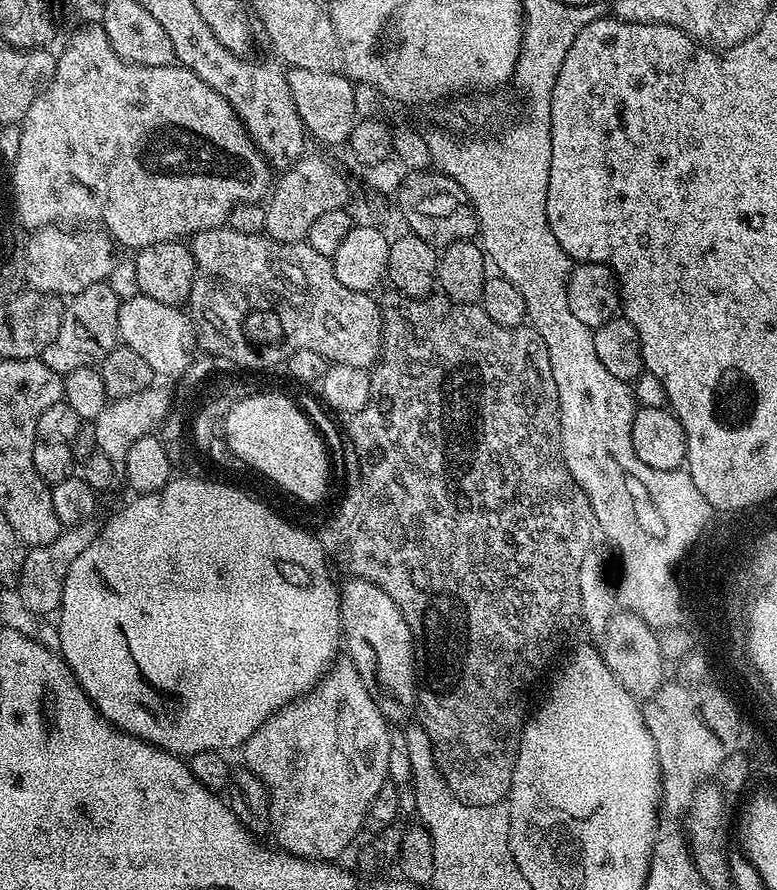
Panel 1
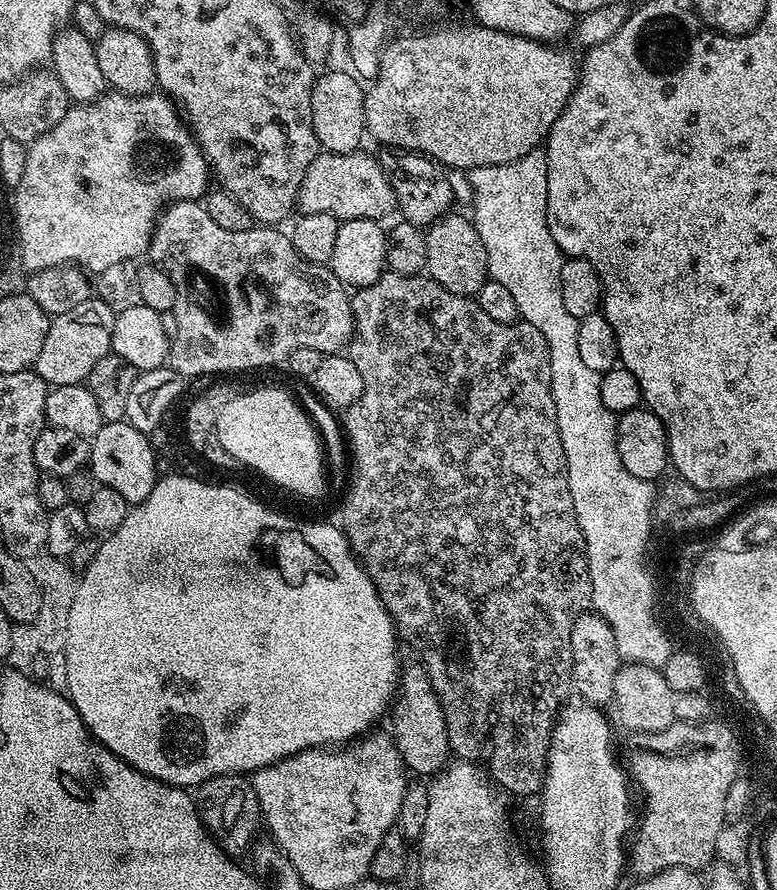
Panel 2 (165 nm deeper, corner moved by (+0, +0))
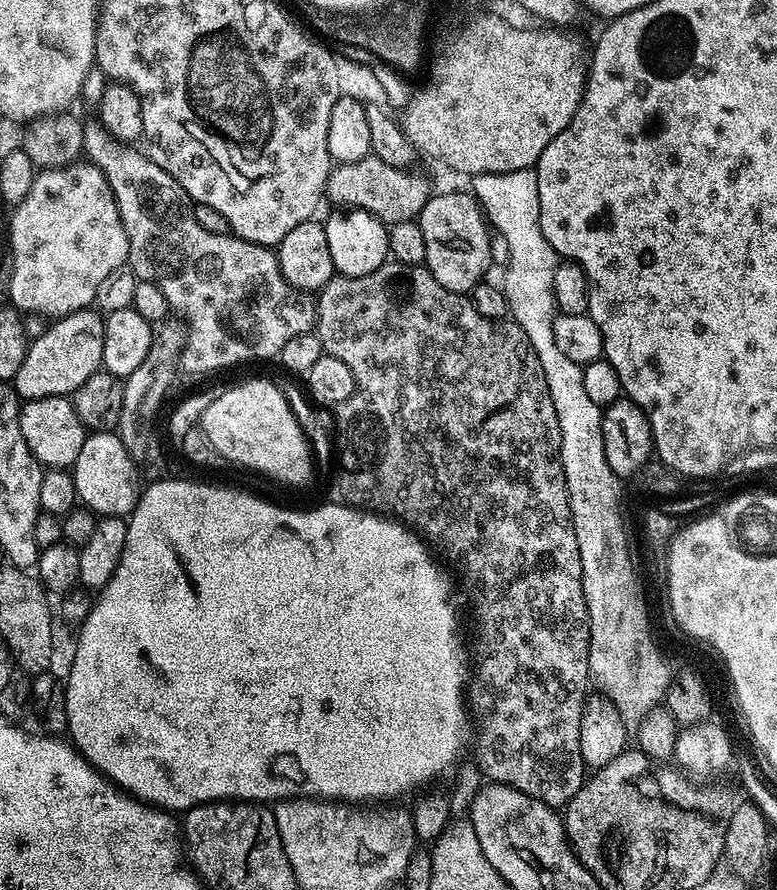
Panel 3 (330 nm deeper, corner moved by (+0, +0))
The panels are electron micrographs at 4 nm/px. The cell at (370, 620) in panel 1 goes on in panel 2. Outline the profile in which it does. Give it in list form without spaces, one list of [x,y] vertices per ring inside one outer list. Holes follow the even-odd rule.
[[[423,665],[403,669],[398,680],[396,707],[392,715],[392,737],[403,756],[405,767],[413,773],[435,775],[444,767],[450,756],[451,744],[448,740],[448,727],[445,724],[445,714],[441,708],[436,692],[432,690],[428,674]]]

